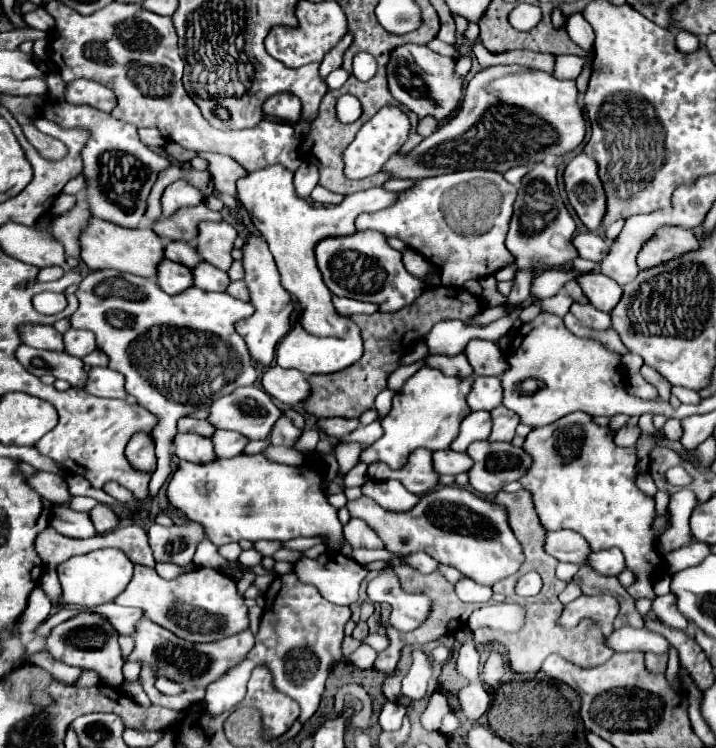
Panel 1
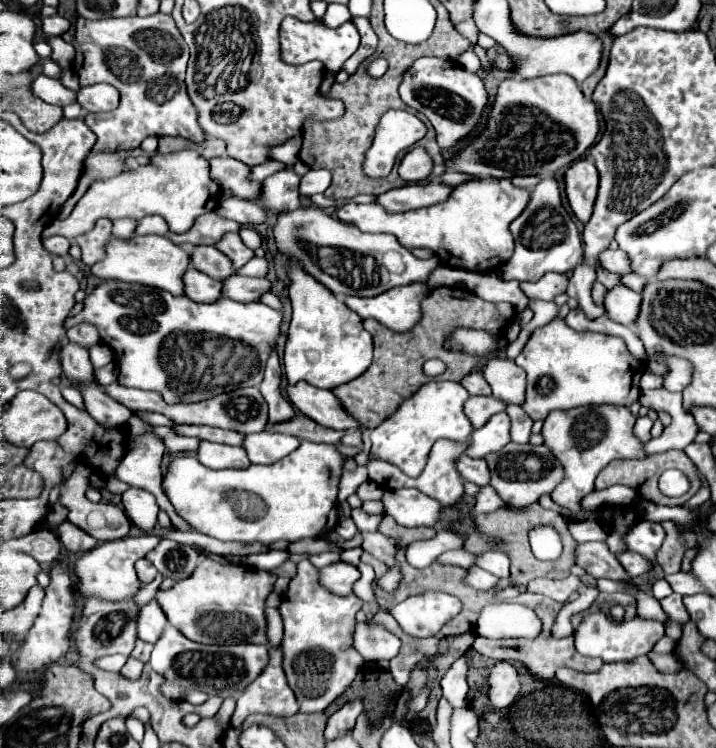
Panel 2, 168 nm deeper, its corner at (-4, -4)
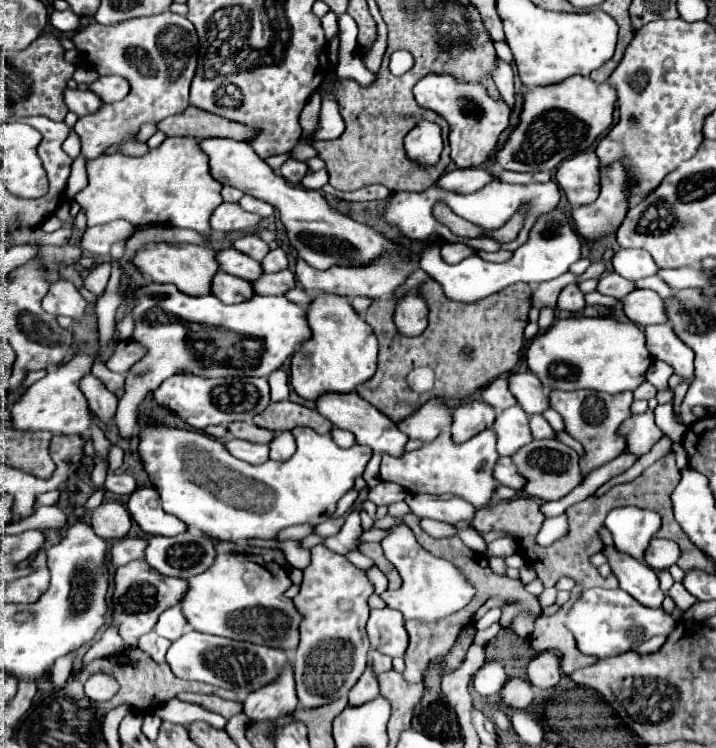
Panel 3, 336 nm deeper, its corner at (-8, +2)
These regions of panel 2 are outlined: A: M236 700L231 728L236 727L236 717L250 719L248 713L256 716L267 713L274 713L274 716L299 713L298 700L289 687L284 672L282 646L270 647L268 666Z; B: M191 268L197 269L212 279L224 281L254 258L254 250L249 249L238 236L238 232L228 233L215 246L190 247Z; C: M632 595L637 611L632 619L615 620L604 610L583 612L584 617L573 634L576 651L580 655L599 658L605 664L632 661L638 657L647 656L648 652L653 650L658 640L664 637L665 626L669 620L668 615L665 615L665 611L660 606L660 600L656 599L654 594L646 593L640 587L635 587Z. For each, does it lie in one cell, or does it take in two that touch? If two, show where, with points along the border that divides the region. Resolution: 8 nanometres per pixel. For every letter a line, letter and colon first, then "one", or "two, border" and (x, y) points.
A: one
B: two, border (215, 245), (231, 261), (236, 270)
C: two, border (637, 614), (643, 618), (659, 619), (665, 625)

